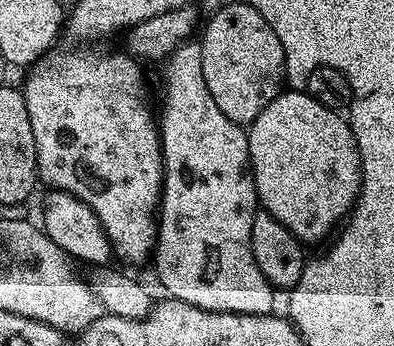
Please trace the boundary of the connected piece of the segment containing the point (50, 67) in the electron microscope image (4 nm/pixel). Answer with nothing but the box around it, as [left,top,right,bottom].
[23,47,161,263]

